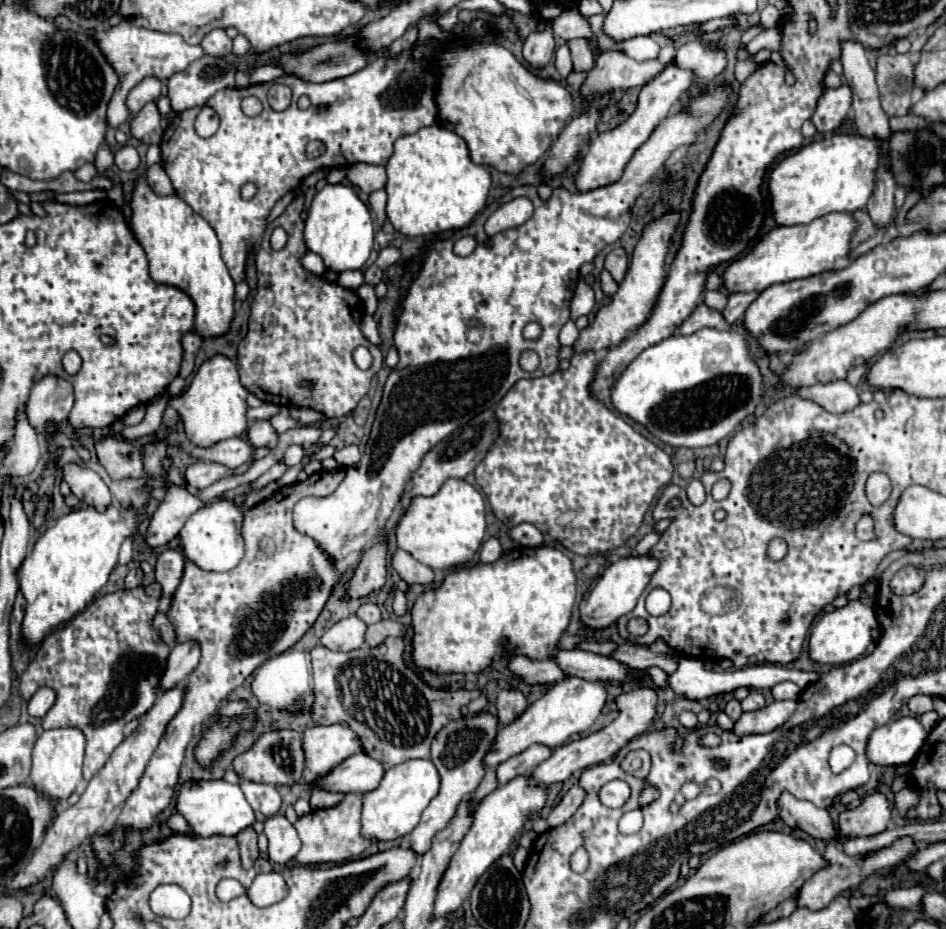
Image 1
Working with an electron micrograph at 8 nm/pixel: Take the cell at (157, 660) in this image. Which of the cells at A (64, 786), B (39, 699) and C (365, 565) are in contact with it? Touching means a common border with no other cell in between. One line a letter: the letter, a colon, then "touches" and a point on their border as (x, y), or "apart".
A: touches (85, 743)
B: touches (53, 702)
C: apart

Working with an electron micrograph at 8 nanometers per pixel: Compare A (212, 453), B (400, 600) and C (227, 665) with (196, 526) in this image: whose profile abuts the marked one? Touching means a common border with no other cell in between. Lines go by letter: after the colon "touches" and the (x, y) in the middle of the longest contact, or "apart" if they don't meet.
A: apart
B: apart
C: touches (232, 567)

